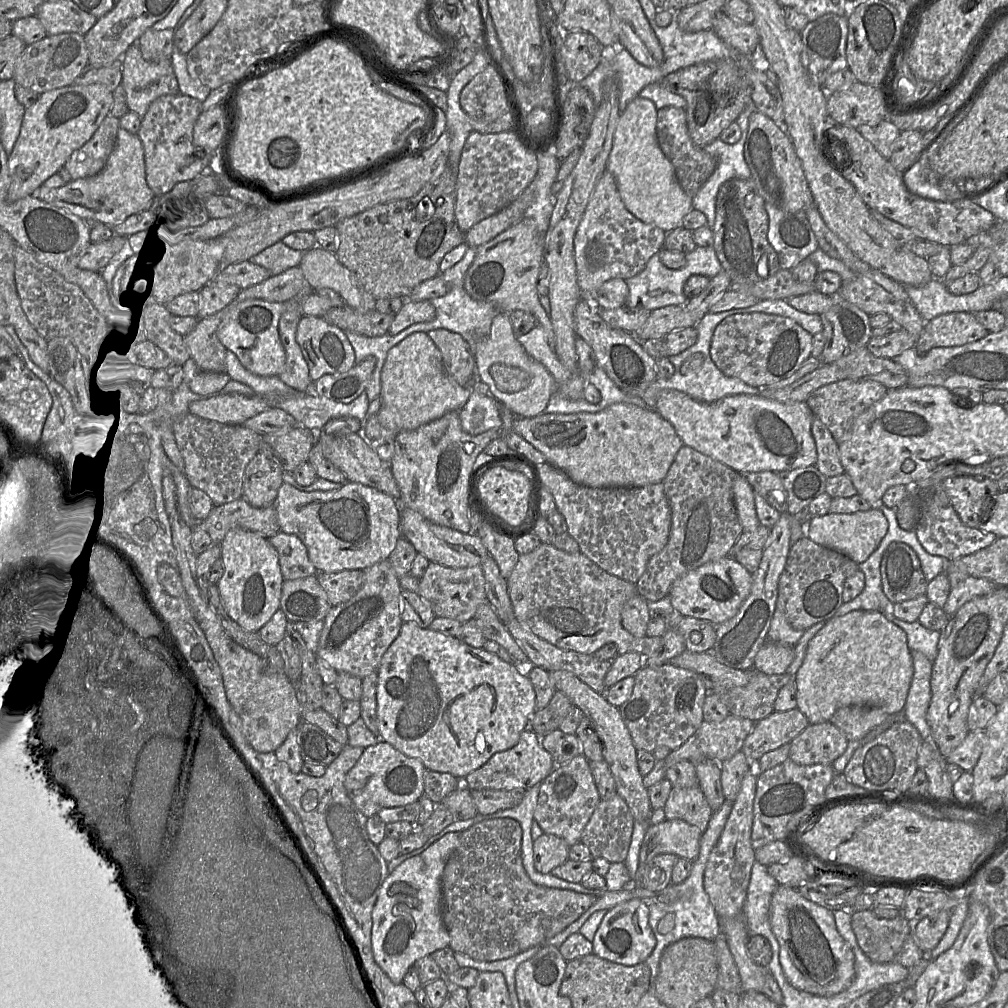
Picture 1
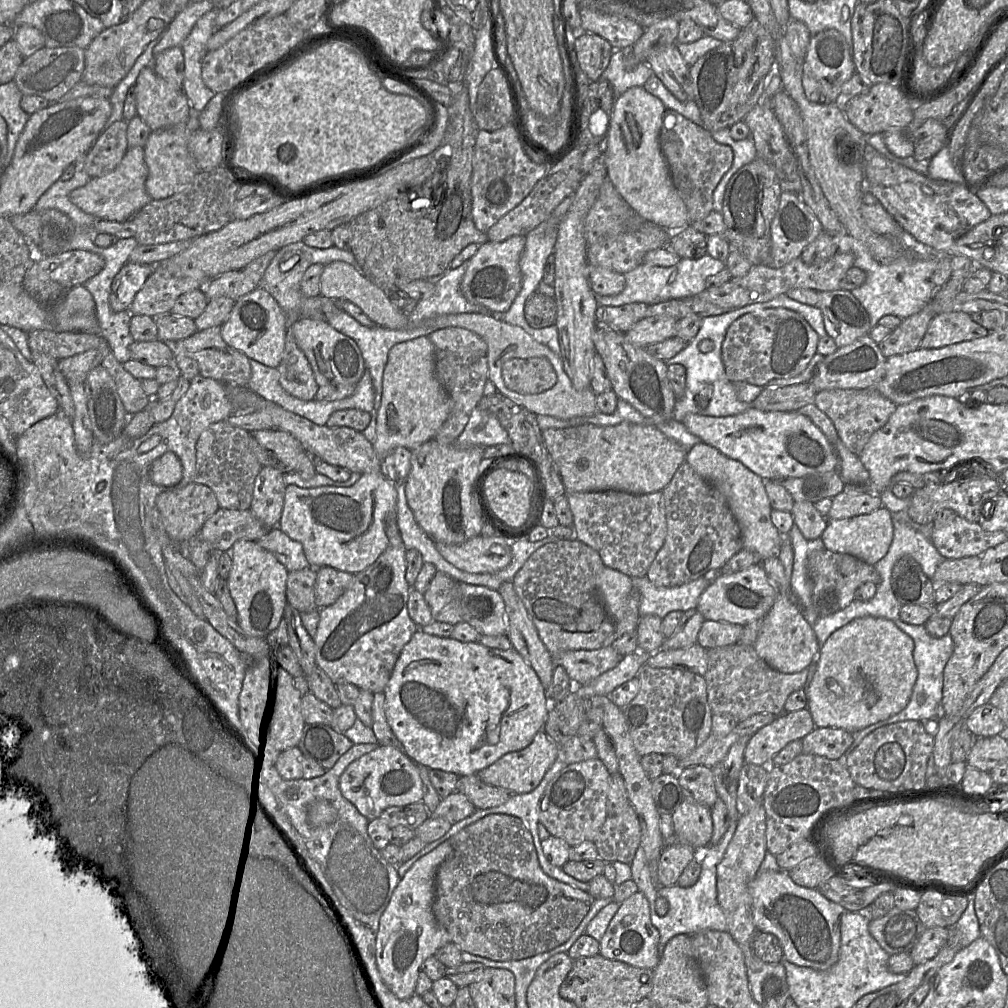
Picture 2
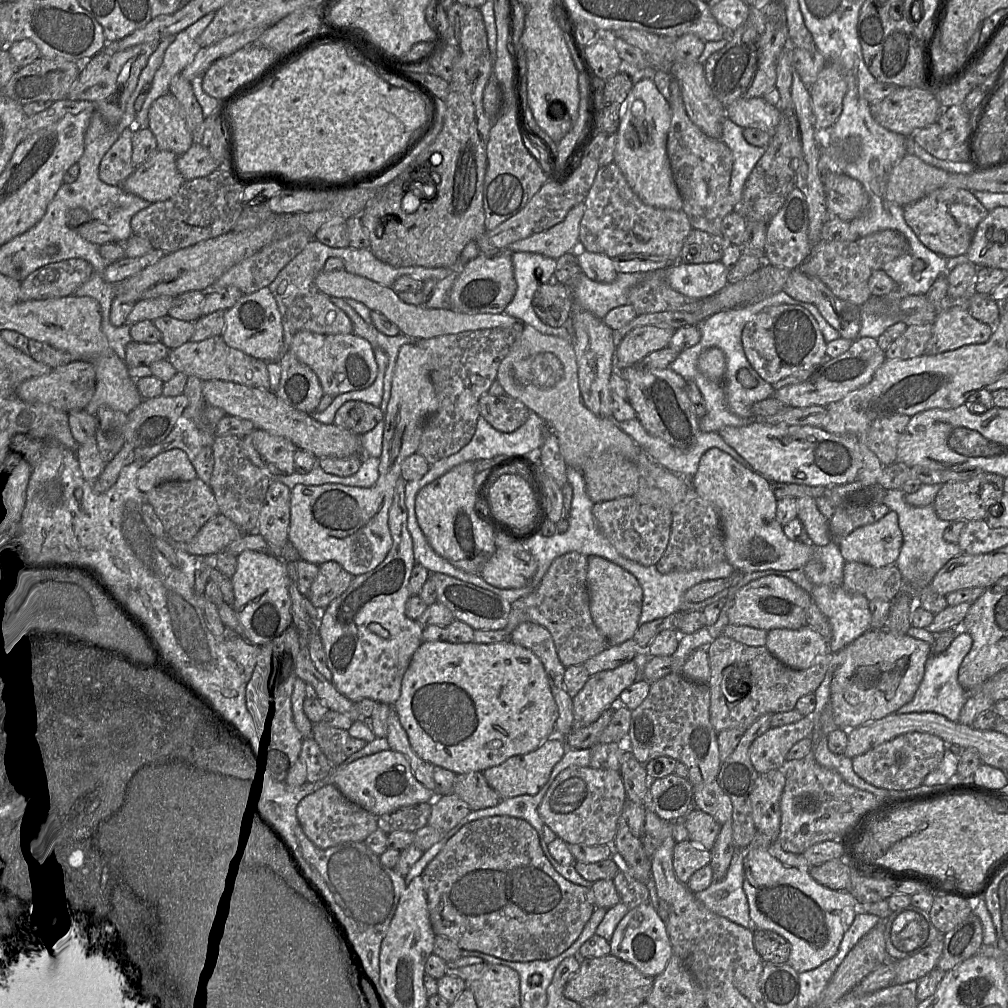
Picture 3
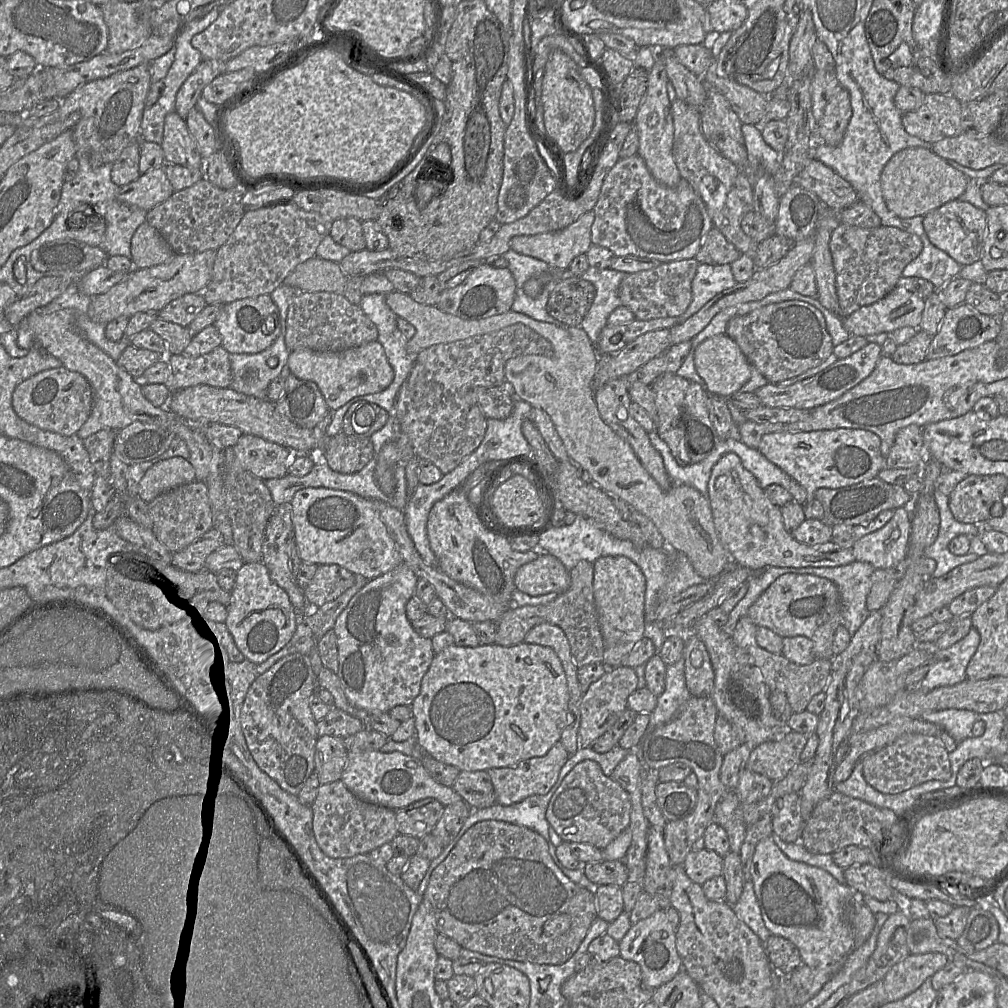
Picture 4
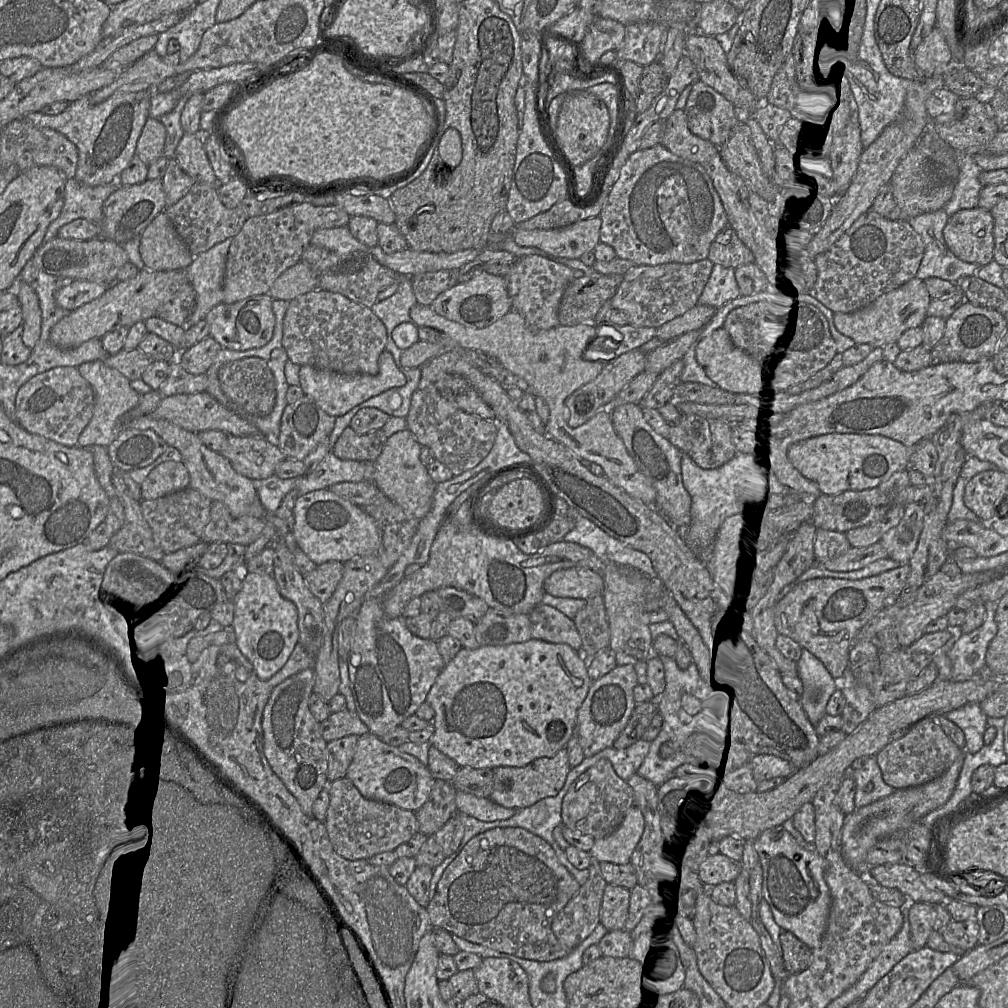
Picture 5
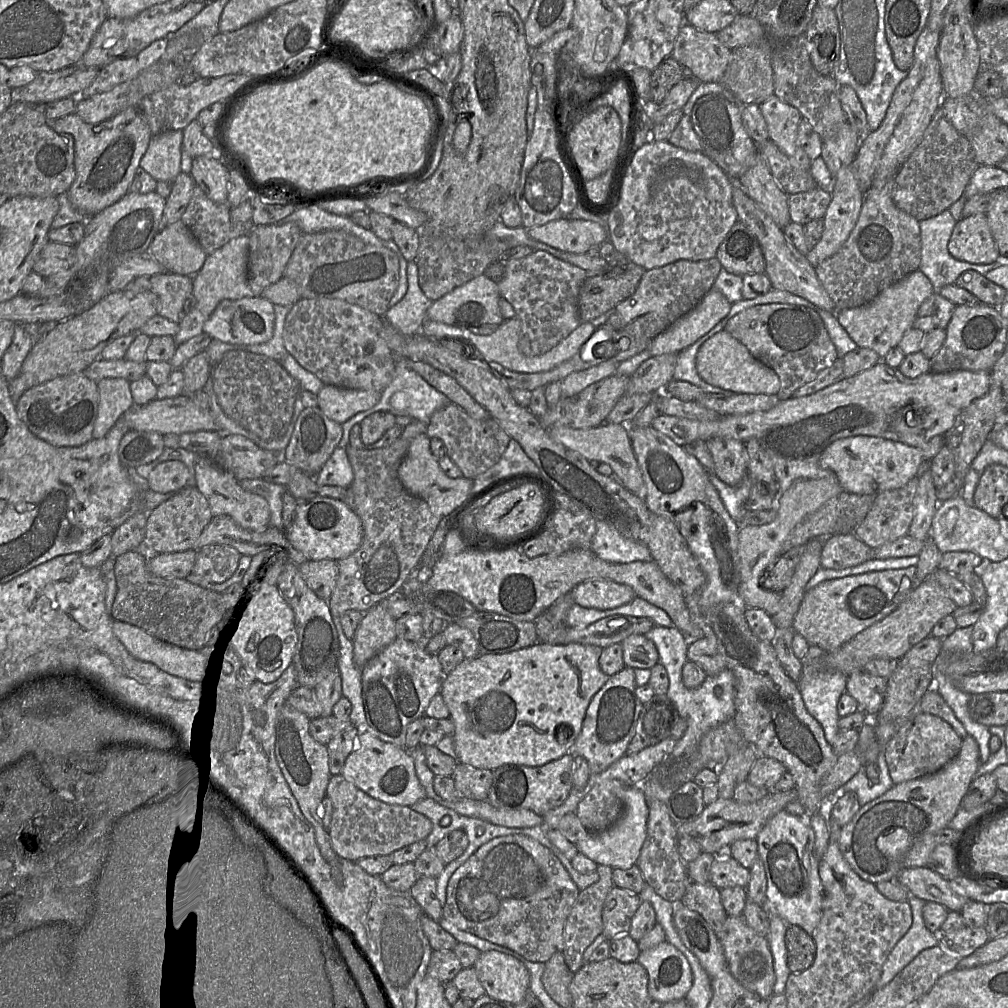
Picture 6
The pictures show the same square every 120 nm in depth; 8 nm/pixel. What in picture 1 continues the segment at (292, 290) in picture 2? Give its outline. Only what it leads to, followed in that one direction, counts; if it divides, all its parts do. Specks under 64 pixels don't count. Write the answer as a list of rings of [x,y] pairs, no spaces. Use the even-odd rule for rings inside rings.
[[[278,241],[253,256],[250,261],[266,268],[271,275],[277,275],[298,266],[303,253],[302,250],[293,249]]]

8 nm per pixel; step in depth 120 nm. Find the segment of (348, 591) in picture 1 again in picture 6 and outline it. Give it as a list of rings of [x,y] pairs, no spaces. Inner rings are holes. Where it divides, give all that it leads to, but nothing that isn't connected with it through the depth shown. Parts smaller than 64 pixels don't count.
[[[331,559],[305,561],[298,569],[309,588],[318,597],[328,601],[339,574],[337,561]]]

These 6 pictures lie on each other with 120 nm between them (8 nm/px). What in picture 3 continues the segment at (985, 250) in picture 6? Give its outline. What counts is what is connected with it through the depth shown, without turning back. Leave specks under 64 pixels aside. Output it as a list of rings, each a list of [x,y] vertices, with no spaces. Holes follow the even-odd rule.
[[[960,188],[936,189],[922,199],[903,207],[906,223],[922,244],[945,257],[967,253],[978,224],[988,213],[972,191]]]

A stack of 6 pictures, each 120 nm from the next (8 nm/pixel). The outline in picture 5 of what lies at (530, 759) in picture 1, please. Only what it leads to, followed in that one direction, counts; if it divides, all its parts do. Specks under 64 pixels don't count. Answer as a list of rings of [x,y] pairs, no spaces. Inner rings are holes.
[[[565,747],[551,758],[540,758],[524,767],[496,767],[492,769],[493,787],[490,799],[505,808],[530,807],[544,798],[556,796],[563,788],[570,769]]]

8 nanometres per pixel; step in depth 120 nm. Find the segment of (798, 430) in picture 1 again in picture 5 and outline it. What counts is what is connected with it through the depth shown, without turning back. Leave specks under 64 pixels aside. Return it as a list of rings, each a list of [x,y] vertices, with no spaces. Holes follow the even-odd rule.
[[[829,433],[787,444],[785,454],[791,464],[807,479],[815,482],[821,493],[838,494],[848,490],[878,487],[892,474],[909,468],[913,447],[908,447],[883,435],[855,433]]]

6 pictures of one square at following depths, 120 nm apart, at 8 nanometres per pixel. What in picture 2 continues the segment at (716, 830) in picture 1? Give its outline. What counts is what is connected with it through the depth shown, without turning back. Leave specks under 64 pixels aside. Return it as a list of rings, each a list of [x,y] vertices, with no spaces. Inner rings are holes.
[[[730,820],[729,827],[718,844],[694,848],[694,861],[701,865],[701,873],[698,881],[693,886],[682,887],[676,884],[657,887],[657,895],[665,897],[669,903],[669,909],[665,915],[659,915],[655,908],[650,907],[651,922],[660,933],[658,946],[660,957],[667,942],[678,934],[693,935],[705,930],[728,931],[725,916],[717,902],[716,867],[722,860],[735,832],[736,822]]]

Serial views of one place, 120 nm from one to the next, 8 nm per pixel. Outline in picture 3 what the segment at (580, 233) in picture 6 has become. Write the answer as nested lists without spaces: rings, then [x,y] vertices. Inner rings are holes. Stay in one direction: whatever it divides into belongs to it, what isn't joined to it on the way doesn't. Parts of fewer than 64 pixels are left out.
[[[585,205],[573,207],[565,219],[552,228],[519,240],[508,249],[510,252],[530,252],[559,259],[562,255],[580,248],[579,229]]]

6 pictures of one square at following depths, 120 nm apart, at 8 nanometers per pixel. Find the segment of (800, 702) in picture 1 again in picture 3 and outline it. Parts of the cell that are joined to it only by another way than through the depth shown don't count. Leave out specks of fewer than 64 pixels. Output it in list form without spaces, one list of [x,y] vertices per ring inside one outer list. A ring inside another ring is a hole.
[[[869,629],[842,650],[833,654],[834,675],[830,682],[829,704],[839,729],[849,730],[882,719],[912,701],[923,679],[925,664],[932,646],[907,634],[894,634],[887,629]]]

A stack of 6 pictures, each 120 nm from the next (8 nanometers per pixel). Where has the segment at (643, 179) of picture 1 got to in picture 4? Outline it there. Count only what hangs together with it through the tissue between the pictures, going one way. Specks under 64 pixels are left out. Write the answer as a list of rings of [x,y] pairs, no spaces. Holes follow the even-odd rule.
[[[656,51],[655,63],[648,74],[647,91],[633,121],[633,129],[639,137],[637,154],[643,158],[652,176],[664,186],[675,187],[681,176],[672,155],[673,120],[667,94],[667,83],[668,76],[662,53]]]

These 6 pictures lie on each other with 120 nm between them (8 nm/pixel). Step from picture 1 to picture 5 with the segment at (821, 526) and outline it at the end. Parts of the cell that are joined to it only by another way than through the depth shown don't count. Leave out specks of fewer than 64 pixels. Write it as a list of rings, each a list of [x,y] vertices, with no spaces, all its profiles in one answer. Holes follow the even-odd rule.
[[[909,503],[905,505],[903,518],[896,527],[888,530],[879,543],[888,553],[888,558],[907,564],[913,555],[923,528],[924,505]]]

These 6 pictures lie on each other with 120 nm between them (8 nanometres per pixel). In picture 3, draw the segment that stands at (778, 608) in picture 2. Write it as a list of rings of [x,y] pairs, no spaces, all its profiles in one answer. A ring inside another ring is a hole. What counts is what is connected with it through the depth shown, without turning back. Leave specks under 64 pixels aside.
[[[808,625],[796,630],[773,629],[767,631],[765,647],[784,665],[795,670],[805,670],[811,667],[830,652],[827,642],[823,637]]]

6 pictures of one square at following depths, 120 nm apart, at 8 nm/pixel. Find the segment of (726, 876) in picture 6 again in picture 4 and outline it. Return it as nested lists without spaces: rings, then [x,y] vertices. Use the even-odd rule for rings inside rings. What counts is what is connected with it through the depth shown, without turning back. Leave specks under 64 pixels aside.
[[[694,848],[686,856],[682,867],[693,882],[702,885],[711,878],[722,876],[723,857],[706,848]]]

